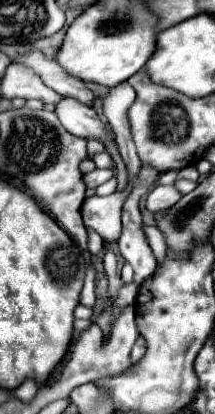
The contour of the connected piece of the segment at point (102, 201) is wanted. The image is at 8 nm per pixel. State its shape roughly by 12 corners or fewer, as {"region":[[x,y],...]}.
{"region":[[127,190],[89,196],[83,222],[105,242],[121,236],[121,208]]}

